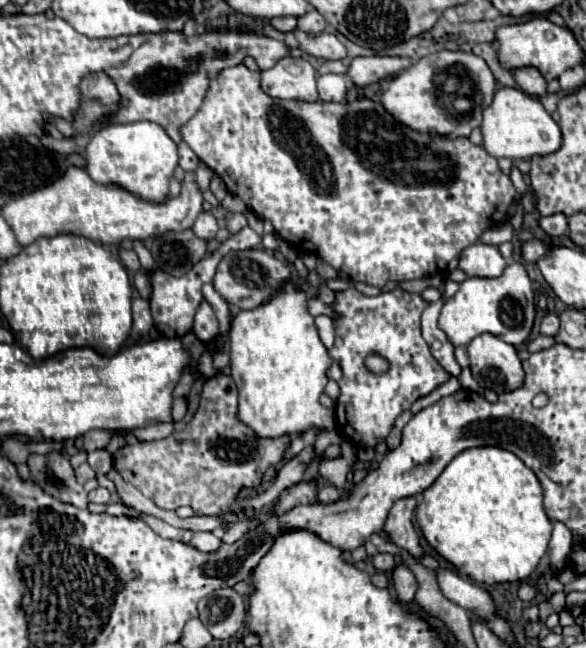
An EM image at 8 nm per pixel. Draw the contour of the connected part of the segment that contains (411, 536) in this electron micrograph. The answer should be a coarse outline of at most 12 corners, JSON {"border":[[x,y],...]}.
{"border":[[415,497],[393,505],[383,531],[389,543],[421,557],[411,525]]}

